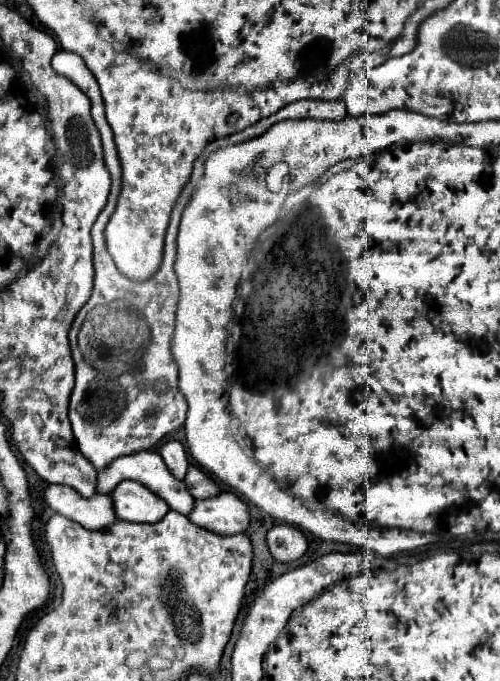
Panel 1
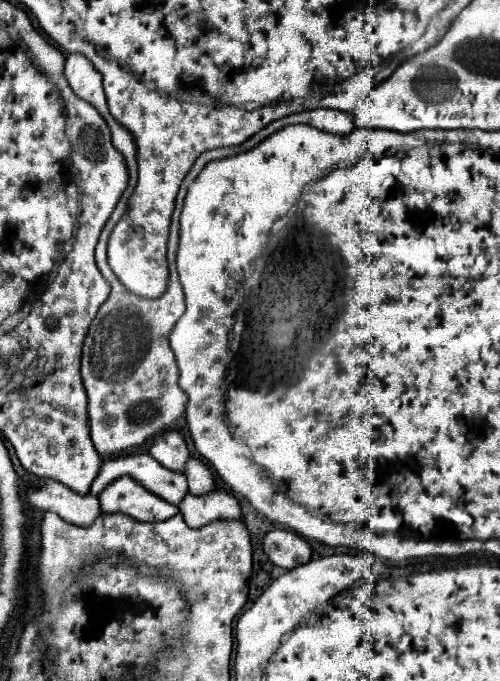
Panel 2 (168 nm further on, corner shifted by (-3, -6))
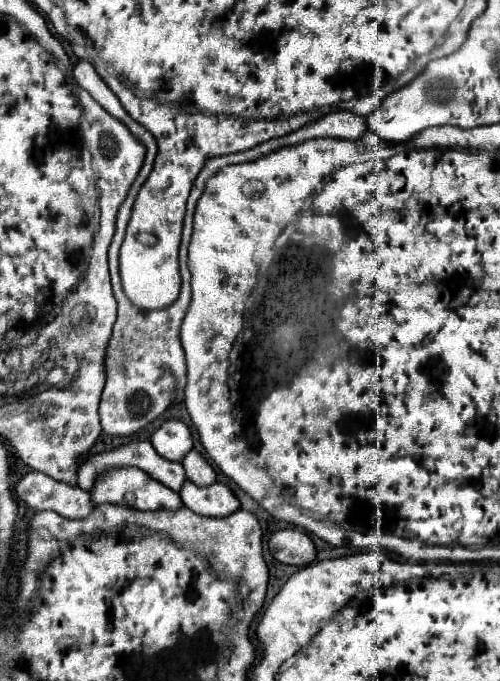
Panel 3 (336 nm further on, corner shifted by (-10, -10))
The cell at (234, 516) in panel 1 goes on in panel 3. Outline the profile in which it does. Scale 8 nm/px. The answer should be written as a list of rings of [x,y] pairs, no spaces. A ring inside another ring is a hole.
[[[185,482],[179,496],[189,510],[207,518],[225,518],[241,508],[233,492],[221,482],[215,482],[209,488],[199,488],[191,482]]]

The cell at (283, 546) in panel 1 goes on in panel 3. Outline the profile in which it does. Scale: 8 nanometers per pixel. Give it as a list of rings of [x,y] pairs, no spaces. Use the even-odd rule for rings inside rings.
[[[297,528],[275,532],[269,538],[269,550],[275,560],[291,566],[307,566],[317,556],[311,538]]]

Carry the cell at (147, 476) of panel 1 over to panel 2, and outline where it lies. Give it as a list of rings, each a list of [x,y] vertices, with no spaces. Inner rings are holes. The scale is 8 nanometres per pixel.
[[[138,452],[104,460],[100,466],[100,474],[90,486],[90,494],[98,496],[104,486],[108,486],[120,476],[132,476],[134,480],[144,484],[144,488],[172,504],[180,504],[180,500],[188,492],[186,476],[182,472],[174,472],[160,466],[160,462],[156,462],[148,452]]]

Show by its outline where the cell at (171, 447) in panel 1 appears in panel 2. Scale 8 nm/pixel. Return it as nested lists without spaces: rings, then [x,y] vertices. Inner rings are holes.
[[[172,428],[166,430],[164,434],[158,434],[150,446],[150,454],[166,468],[174,470],[174,472],[184,472],[184,466],[190,458],[190,452],[186,448],[186,442],[182,438],[182,434]]]

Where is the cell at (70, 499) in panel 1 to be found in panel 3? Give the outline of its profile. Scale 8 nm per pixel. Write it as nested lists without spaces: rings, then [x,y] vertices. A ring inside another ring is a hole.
[[[41,472],[25,474],[15,486],[17,496],[35,510],[53,510],[71,520],[83,520],[93,512],[91,494],[57,482]]]

